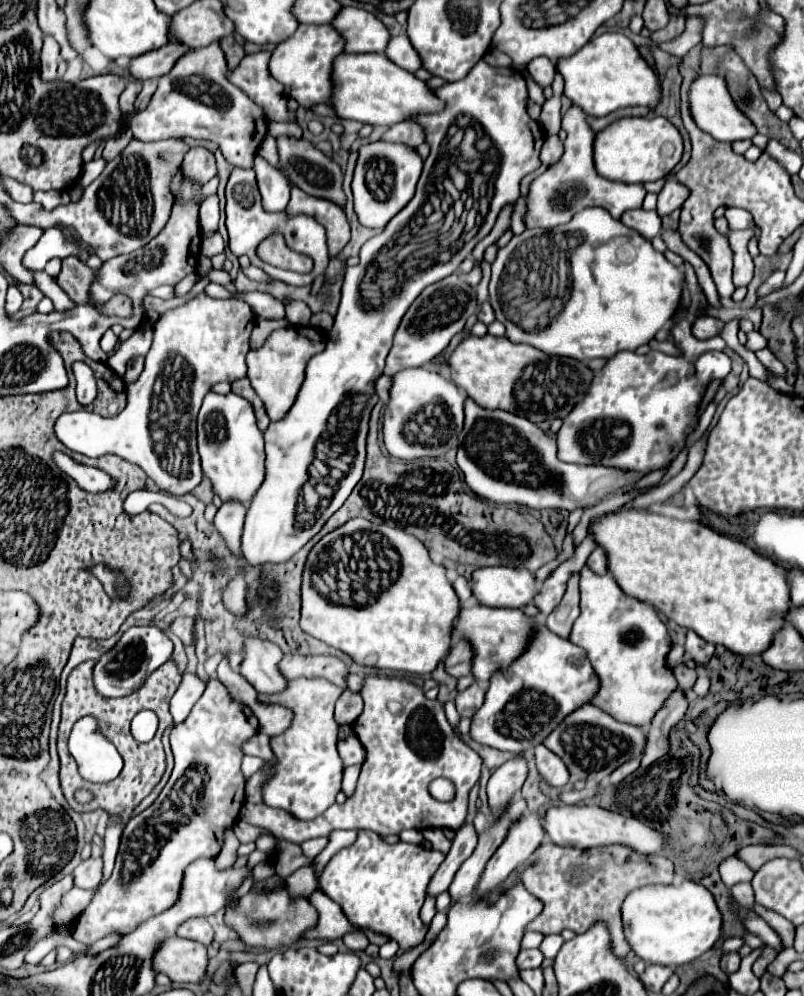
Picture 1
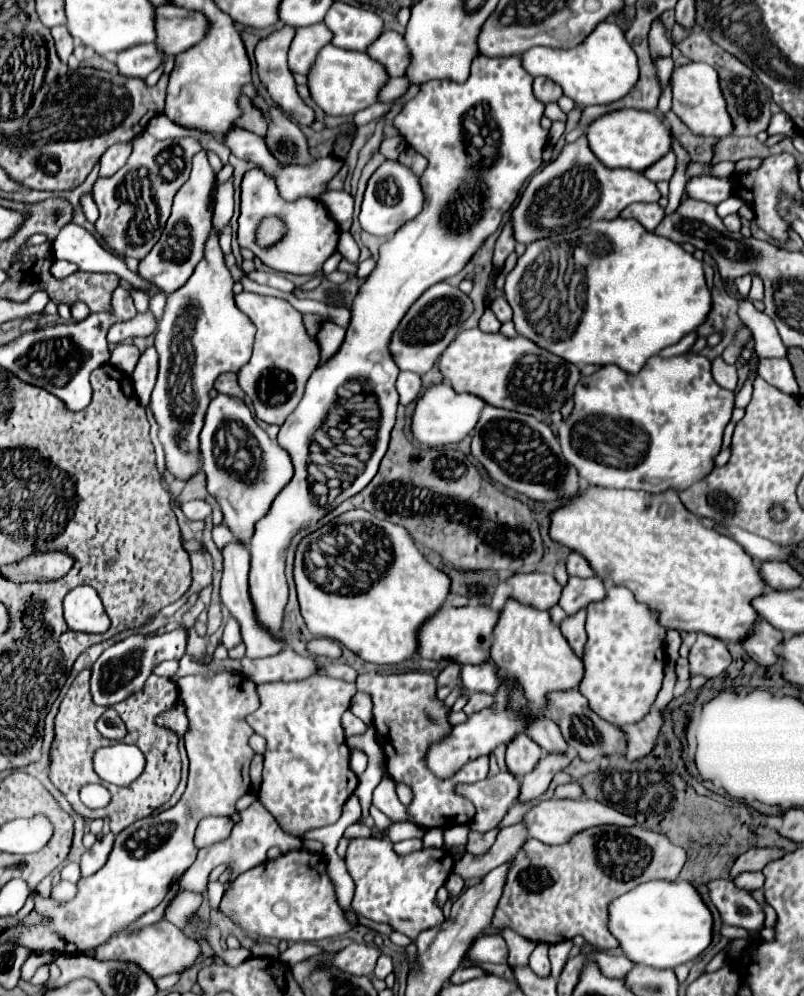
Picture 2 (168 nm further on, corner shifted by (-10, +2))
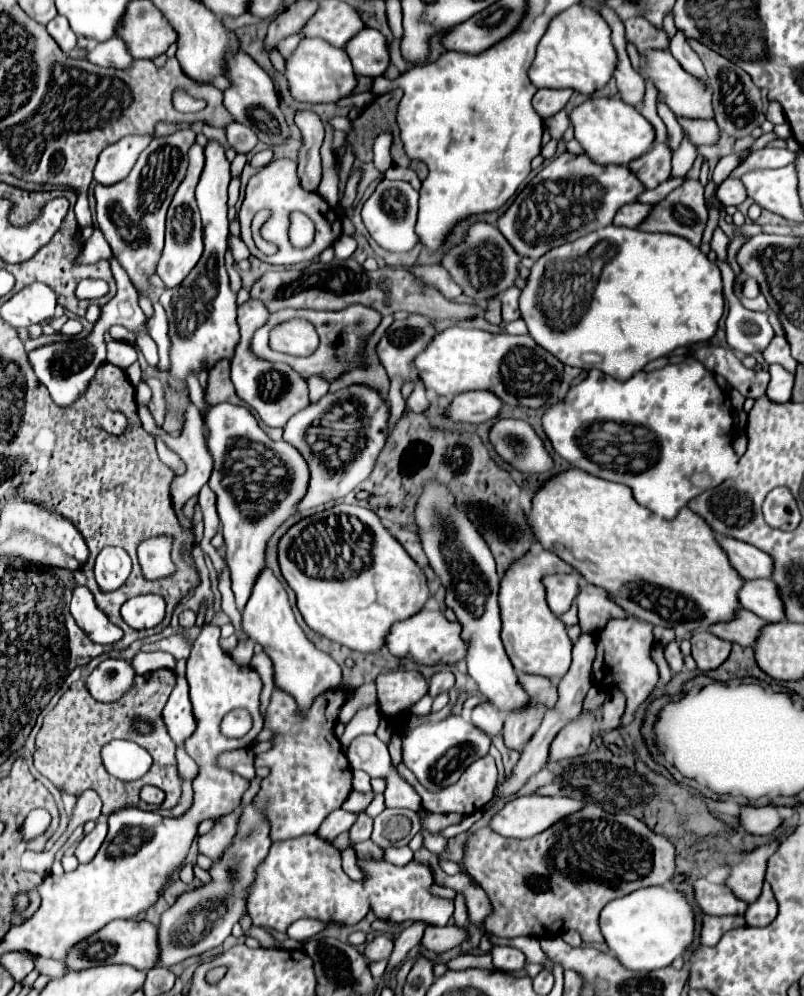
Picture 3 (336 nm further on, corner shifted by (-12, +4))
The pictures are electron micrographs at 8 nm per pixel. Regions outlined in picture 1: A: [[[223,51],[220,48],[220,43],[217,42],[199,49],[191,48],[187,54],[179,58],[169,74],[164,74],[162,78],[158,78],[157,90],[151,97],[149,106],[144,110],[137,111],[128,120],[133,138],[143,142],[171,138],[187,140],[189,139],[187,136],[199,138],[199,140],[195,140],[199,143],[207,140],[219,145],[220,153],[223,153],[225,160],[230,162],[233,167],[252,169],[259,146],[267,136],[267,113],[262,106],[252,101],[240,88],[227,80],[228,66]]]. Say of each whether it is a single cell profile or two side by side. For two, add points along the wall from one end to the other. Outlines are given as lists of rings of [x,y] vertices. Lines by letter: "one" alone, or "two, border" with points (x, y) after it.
A: one

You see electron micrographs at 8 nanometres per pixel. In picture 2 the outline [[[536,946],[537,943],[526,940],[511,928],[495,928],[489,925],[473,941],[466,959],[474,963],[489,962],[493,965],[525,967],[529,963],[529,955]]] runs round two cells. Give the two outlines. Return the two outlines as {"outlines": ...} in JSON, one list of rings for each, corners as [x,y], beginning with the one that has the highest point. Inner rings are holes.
{"outlines":[[[[489,925],[482,934],[498,935],[504,938],[509,952],[507,964],[510,965],[510,967],[525,967],[528,965],[529,955],[533,953],[534,948],[537,946],[537,943],[526,940],[526,938],[517,934],[517,932],[513,931],[511,928],[495,928],[494,926]]],[[[480,934],[466,956],[468,961],[474,963],[489,962],[493,965],[506,965],[509,952],[504,938],[498,935]]]]}

